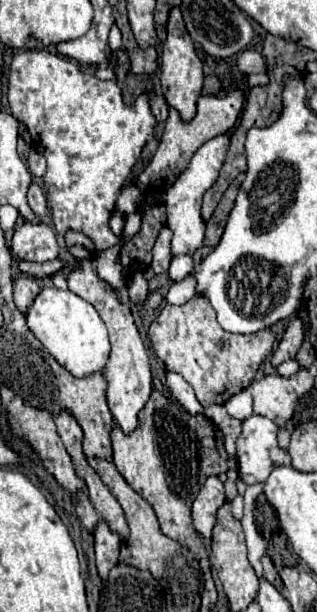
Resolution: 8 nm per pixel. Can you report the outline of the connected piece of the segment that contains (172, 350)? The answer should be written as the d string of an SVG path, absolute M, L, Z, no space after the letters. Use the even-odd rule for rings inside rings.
M194 296L182 306L162 306L148 330L150 342L158 358L168 370L178 372L192 388L198 402L206 408L212 404L224 404L236 392L248 388L254 380L258 366L272 352L272 330L260 330L256 334L232 334L220 328L216 312L204 296Z

